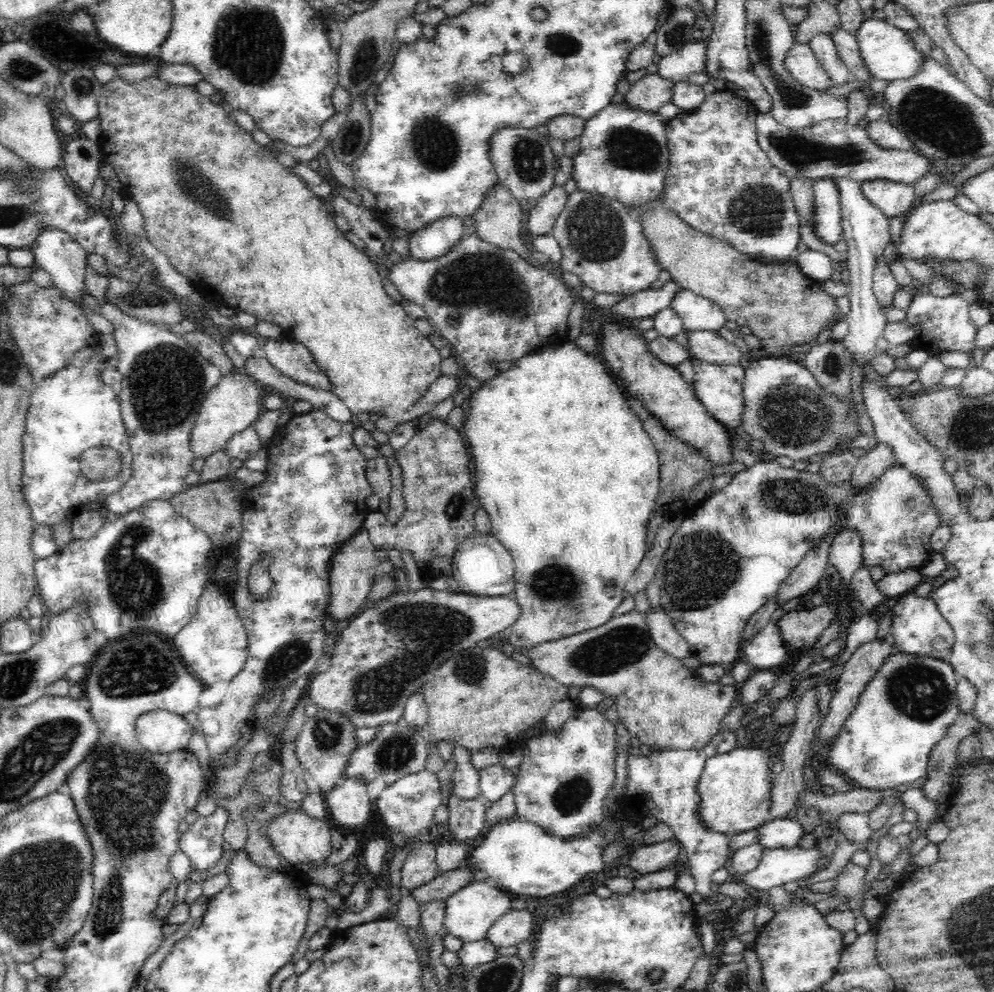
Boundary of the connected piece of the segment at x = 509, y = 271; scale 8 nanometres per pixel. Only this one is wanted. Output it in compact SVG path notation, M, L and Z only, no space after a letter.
M476 233L462 236L452 248L438 258L432 260L416 260L412 257L404 257L402 262L392 264L389 268L389 280L396 286L403 298L422 306L425 310L425 318L432 324L436 334L442 338L446 338L446 340L454 346L454 350L458 352L460 360L464 362L466 372L472 374L472 376L478 376L480 380L492 380L492 378L498 376L498 368L492 368L492 366L488 364L488 360L518 360L525 354L535 351L536 349L562 345L570 341L568 339L567 320L575 300L574 296L570 293L571 289L556 277L555 274L551 273L549 268L536 268L536 266L531 266L524 258L520 257L520 254L516 253L516 251L494 246L492 243L482 240Z

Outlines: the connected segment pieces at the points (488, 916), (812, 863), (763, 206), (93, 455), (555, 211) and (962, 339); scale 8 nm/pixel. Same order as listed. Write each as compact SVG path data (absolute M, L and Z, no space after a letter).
M473 880L446 900L443 926L452 936L464 943L482 940L496 920L511 909L511 900L510 894L506 894L490 882Z
M817 845L812 848L794 846L764 849L758 866L738 877L754 892L769 891L774 886L782 886L804 878L826 864Z
M717 90L706 95L696 109L682 111L666 121L670 166L662 202L690 228L766 264L794 259L800 241L800 223L789 190L790 179L772 165L763 148L760 148L755 123L758 113L748 97L740 98L732 90Z
M108 447L85 450L79 459L90 479L113 478L121 469L121 454Z
M554 184L549 192L538 198L536 206L528 213L528 232L532 236L551 234L554 223L562 212L568 195L563 186Z
M927 290L917 292L906 309L905 318L915 328L915 335L910 340L911 347L932 354L950 350L970 354L975 348L975 336L978 333L972 317L972 305L960 295L940 298Z

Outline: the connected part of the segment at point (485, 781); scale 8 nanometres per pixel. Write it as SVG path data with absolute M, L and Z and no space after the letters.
M500 763L483 768L478 774L481 792L479 799L490 800L492 803L512 790L517 776L516 769L506 769Z

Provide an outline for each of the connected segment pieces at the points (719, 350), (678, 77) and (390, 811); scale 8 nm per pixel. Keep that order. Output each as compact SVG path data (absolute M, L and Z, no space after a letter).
M685 330L688 334L688 351L694 359L728 366L739 363L743 352L735 343L728 342L718 331Z
M692 40L684 44L680 50L674 50L668 56L662 56L659 60L658 71L664 80L682 82L687 80L692 72L702 72L705 64L705 52L707 43Z
M426 769L408 774L382 790L372 803L375 806L373 814L378 814L389 830L402 832L406 841L417 840L420 836L426 836L435 824L434 812L442 804L440 785L438 775Z

